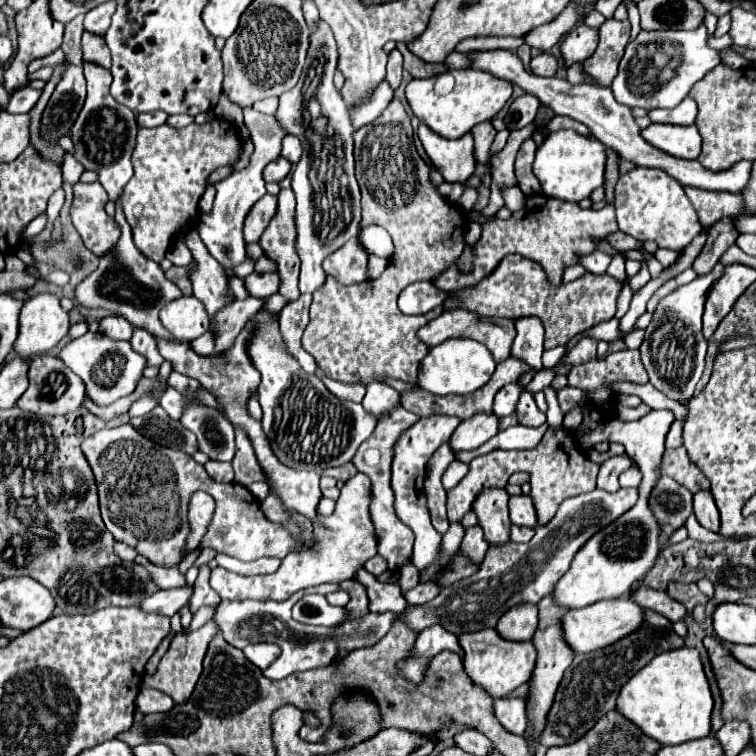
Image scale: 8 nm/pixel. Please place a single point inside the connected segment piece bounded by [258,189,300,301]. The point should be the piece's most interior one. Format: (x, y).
(277, 242)

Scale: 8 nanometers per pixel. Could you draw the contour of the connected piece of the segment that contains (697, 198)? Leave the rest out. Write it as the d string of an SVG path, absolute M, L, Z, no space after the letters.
M684 187L688 199L698 211L700 223L704 227L710 227L718 223L724 217L736 217L740 211L744 211L744 197L742 195L732 195L724 191L704 191L696 187Z

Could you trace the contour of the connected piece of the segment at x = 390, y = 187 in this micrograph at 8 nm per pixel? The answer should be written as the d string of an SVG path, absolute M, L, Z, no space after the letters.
M392 99L372 123L354 131L354 159L356 179L362 189L360 227L384 227L394 241L394 253L390 265L378 279L360 285L346 287L327 275L326 283L312 295L310 323L304 331L302 345L332 379L372 383L394 377L416 383L420 361L430 351L418 339L416 331L438 317L444 307L408 317L398 309L396 299L406 285L440 277L462 255L466 245L464 225L468 225L468 219L456 203L444 199L438 187L432 185L430 167L416 151L410 117L398 99Z

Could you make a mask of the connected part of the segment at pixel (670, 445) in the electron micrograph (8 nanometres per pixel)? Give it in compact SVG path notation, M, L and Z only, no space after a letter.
M674 421L670 425L670 431L666 435L666 449L676 449L682 447L682 421Z

